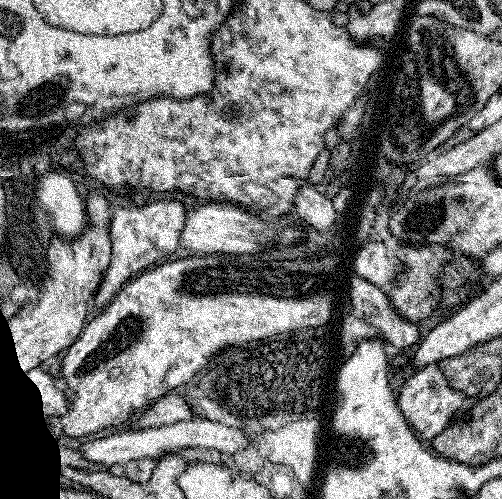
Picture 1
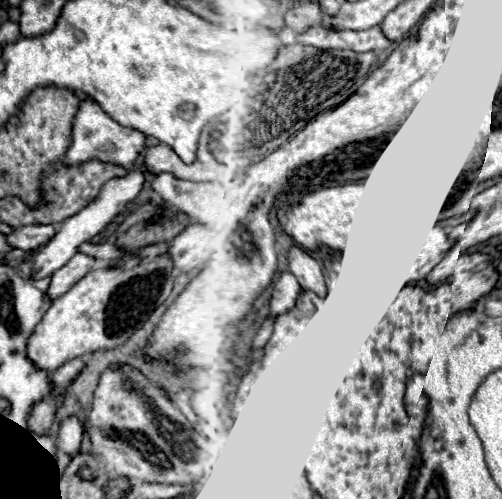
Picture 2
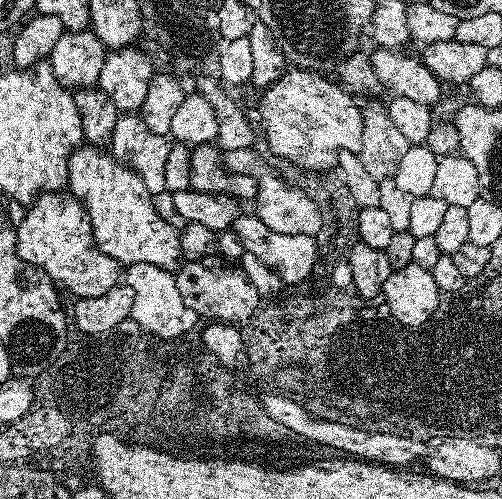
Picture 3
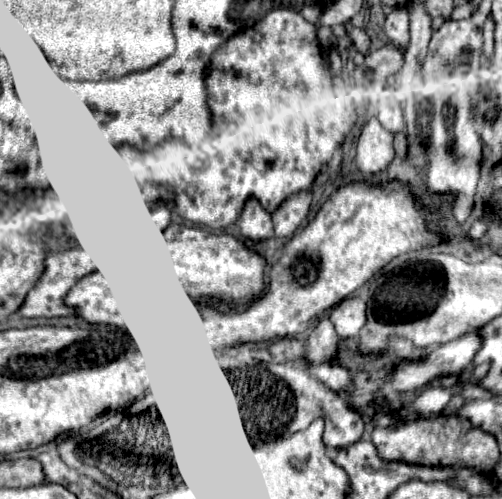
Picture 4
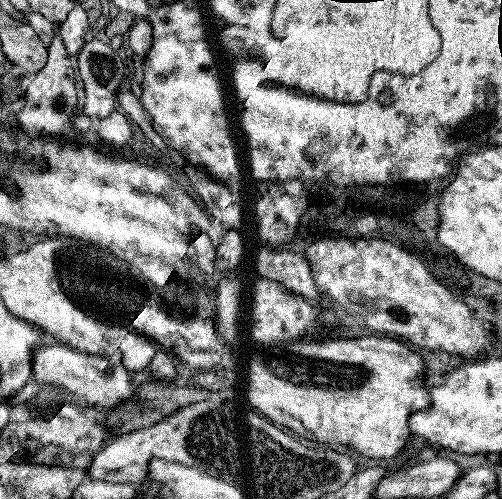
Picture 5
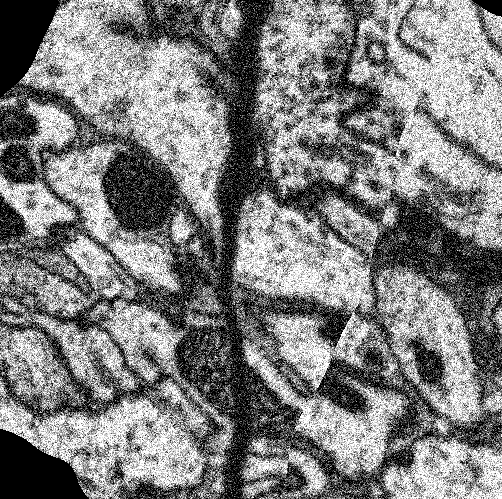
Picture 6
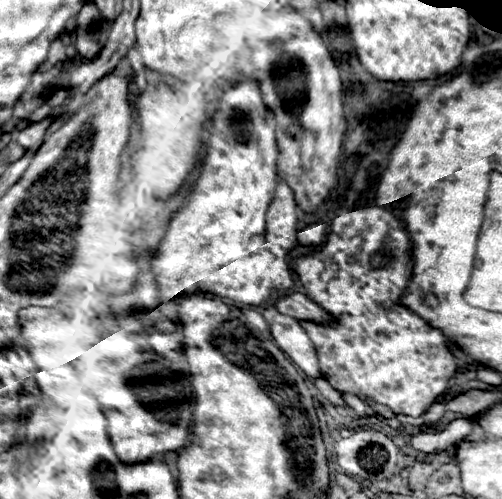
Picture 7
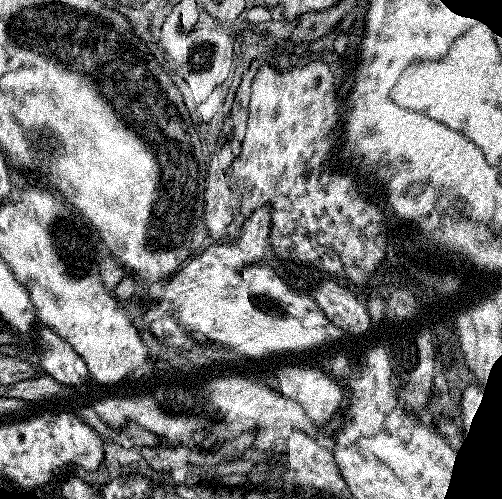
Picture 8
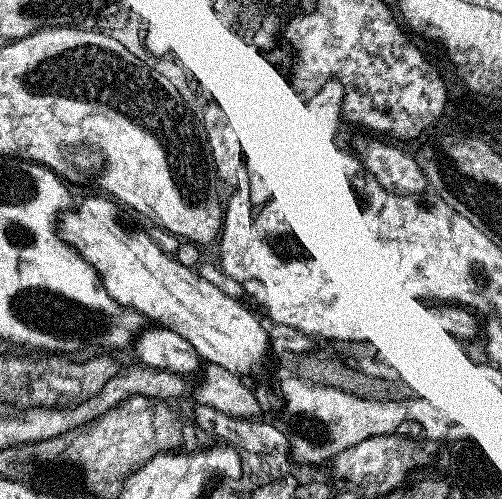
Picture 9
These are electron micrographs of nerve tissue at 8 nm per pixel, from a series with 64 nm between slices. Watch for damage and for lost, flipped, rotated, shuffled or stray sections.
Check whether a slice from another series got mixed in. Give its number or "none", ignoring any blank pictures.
3

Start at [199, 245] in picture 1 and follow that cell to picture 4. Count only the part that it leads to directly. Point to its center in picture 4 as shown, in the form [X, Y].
[186, 261]

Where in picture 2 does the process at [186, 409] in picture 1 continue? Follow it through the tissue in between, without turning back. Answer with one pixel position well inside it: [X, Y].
[400, 20]

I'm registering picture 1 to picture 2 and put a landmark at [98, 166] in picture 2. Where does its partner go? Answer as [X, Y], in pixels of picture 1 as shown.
[451, 377]

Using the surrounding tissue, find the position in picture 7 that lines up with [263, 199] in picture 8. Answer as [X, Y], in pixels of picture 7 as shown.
[353, 333]

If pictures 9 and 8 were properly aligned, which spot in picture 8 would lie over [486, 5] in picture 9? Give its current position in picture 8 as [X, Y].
[457, 124]

